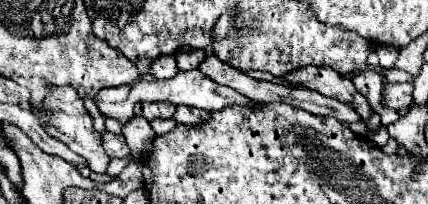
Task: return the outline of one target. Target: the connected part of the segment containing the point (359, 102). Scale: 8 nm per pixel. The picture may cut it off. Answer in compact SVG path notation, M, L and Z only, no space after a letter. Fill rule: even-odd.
M302 67L300 71L294 71L286 79L286 83L294 87L306 87L312 91L320 91L326 97L334 97L350 105L362 117L362 121L368 121L372 115L372 107L366 101L366 97L356 91L354 83L348 77L338 75L338 71L330 71L326 67Z

